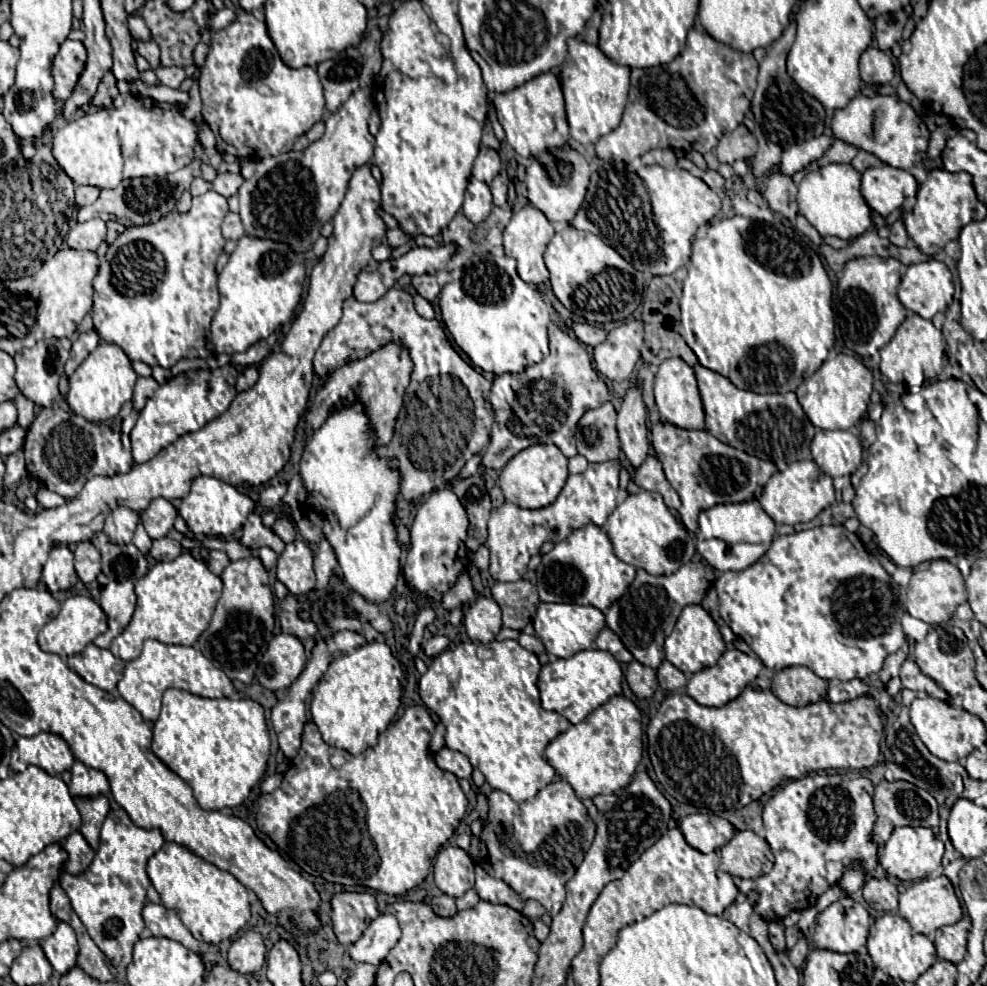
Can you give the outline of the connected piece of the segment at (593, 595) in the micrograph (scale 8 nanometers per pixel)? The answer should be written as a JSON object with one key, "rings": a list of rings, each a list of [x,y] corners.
{"rings":[[[587,524],[575,530],[567,540],[557,542],[555,548],[543,556],[537,568],[537,592],[541,602],[569,602],[595,606],[599,610],[607,610],[615,600],[619,600],[633,580],[635,568],[613,554],[607,532],[595,524]]]}

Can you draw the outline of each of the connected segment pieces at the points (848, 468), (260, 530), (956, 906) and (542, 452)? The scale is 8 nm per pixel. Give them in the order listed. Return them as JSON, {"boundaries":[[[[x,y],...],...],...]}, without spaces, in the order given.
{"boundaries":[[[[817,430],[811,442],[815,464],[829,476],[849,476],[857,470],[863,458],[863,448],[857,436],[845,430]]],[[[251,512],[245,526],[243,526],[243,536],[241,536],[241,544],[245,544],[247,548],[261,548],[261,546],[269,546],[275,552],[283,552],[285,544],[279,536],[275,536],[269,528],[263,526],[261,516]]],[[[945,876],[925,878],[921,882],[911,884],[905,890],[905,894],[901,894],[901,898],[899,898],[899,912],[909,922],[913,932],[925,934],[929,938],[935,934],[935,930],[939,930],[943,926],[949,926],[949,924],[955,924],[963,916],[961,904],[959,904],[959,900],[955,896],[955,890],[953,890],[951,882]]],[[[535,444],[515,454],[503,468],[499,484],[507,502],[513,502],[521,508],[545,508],[561,492],[567,480],[567,458],[555,444]]]]}

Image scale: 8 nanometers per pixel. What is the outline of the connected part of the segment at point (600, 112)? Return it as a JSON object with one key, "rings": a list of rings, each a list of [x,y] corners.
{"rings":[[[569,38],[567,58],[559,70],[570,135],[581,144],[593,144],[599,136],[615,130],[621,122],[621,114],[627,102],[629,68],[609,60],[597,46]]]}

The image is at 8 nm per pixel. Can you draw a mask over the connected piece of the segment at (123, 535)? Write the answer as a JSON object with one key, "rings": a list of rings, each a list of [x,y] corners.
{"rings":[[[117,506],[105,520],[103,532],[111,538],[115,544],[129,544],[135,532],[135,526],[139,522],[139,514],[127,506]]]}

